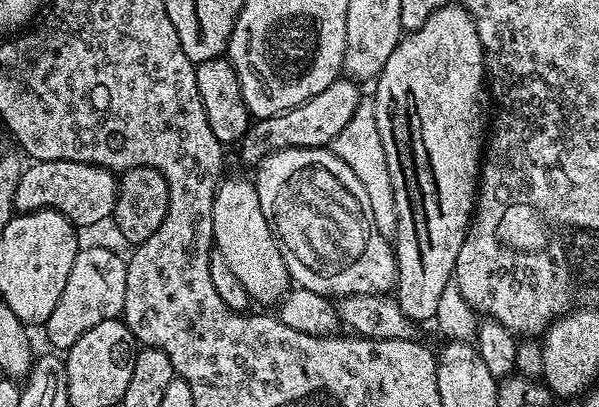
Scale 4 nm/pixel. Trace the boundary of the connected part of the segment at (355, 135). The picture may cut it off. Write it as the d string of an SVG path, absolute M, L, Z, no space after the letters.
M366 99L359 104L354 112L354 117L336 135L332 151L360 178L364 191L368 191L368 200L372 203L372 215L380 235L388 239L393 238L398 231L398 220L396 219L396 203L392 195L392 175L388 175L388 163L384 159L384 143L380 143L380 127L376 127L376 107L373 100Z

